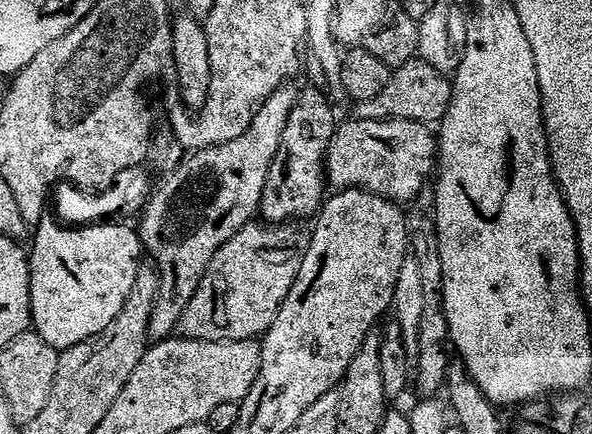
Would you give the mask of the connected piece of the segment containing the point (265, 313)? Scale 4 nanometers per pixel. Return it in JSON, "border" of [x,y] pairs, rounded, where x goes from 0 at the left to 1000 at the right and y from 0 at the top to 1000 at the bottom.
{"border":[[[426,514],[367,578],[302,740],[301,765],[314,783],[422,786],[458,760],[502,643],[515,581],[514,548],[497,546],[485,528]]]}

